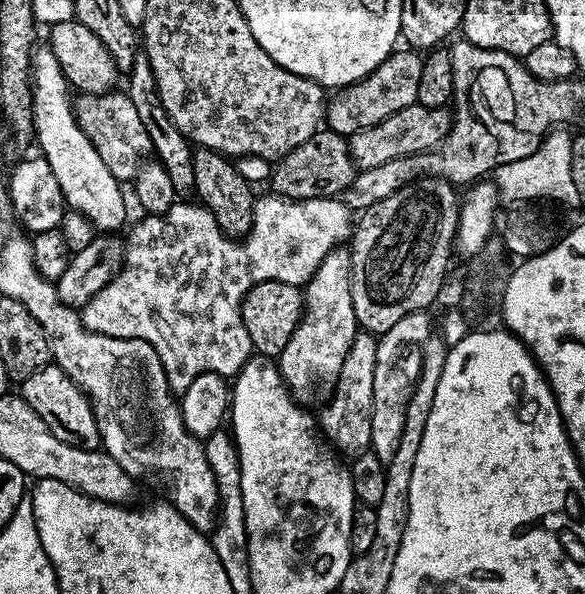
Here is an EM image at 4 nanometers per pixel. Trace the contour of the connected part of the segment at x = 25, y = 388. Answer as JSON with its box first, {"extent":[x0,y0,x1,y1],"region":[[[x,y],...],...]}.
{"extent":[18,362,101,448],"region":[[[55,362],[38,370],[38,374],[30,374],[30,378],[19,385],[18,394],[28,403],[30,410],[50,426],[54,438],[62,438],[62,442],[79,448],[101,447],[98,422],[88,395]]]}

